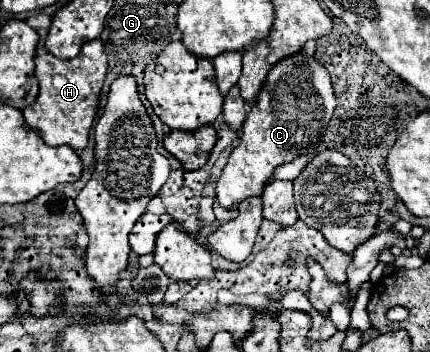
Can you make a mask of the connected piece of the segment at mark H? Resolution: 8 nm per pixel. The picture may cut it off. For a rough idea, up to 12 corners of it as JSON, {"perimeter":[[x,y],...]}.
{"perimeter":[[100,39],[68,61],[36,55],[22,109],[46,145],[82,151],[108,73]]}

